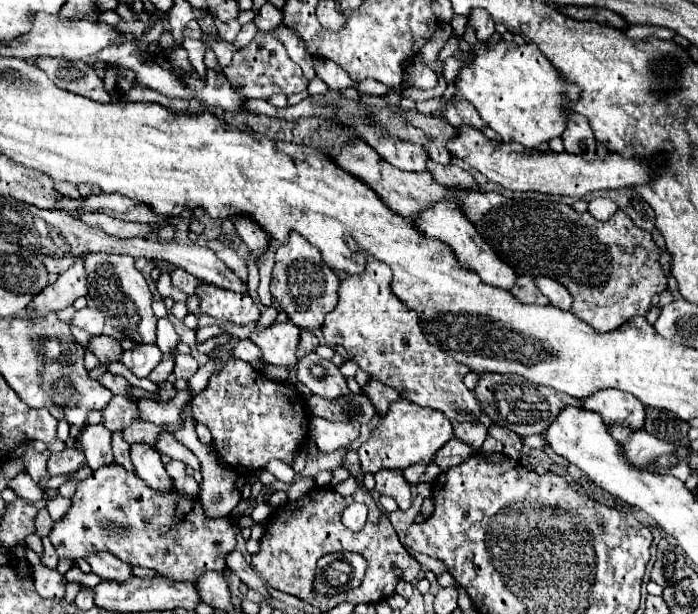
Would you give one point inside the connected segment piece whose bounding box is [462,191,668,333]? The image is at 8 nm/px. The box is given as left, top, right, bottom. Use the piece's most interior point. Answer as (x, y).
(610, 283)

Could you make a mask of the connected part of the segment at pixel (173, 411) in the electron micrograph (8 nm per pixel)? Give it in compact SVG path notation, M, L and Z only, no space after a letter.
M184 389L180 391L172 401L168 403L156 403L156 401L150 401L150 399L142 399L138 403L138 409L140 409L140 419L142 421L150 421L154 425L174 425L178 423L180 419L180 409L188 403L190 397L190 391Z

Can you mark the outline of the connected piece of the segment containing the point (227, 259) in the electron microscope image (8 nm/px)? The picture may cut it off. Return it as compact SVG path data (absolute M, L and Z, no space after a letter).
M212 240L208 243L208 247L216 251L216 255L220 258L228 268L230 268L244 282L248 282L248 272L246 263L242 260L233 249L223 246L220 241Z

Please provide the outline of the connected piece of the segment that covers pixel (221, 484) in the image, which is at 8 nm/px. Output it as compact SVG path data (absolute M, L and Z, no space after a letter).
M190 403L184 407L184 413L186 413L186 425L184 429L176 431L174 437L184 445L188 447L202 463L202 483L200 483L200 495L198 495L198 501L202 503L202 509L204 509L204 515L210 517L210 519L216 519L216 517L230 517L232 509L240 503L240 489L236 487L236 481L240 479L240 473L236 469L230 469L230 465L226 465L222 459L218 459L218 455L214 453L214 449L202 445L196 437L196 431L194 431L194 425L192 425L192 409L190 409Z

